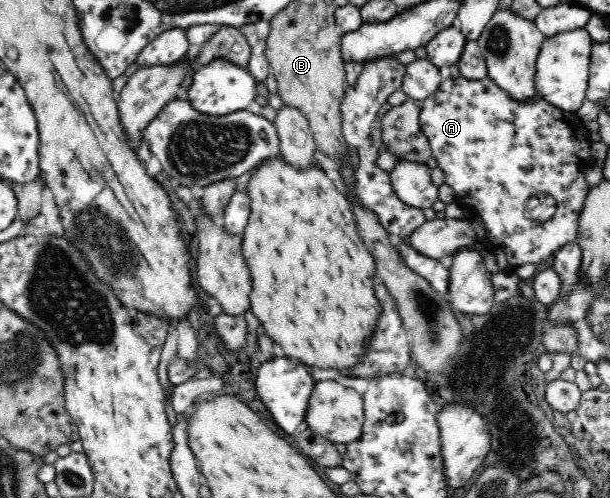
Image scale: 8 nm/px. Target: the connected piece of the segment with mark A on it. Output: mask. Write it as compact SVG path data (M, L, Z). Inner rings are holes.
M450 77L441 82L437 91L416 101L416 104L420 106L421 130L429 140L438 166L444 171L444 183L453 188L457 195L456 201L481 221L487 238L485 241L489 241L500 271L516 271L525 264L541 268L550 264L551 258L561 247L575 242L578 221L591 189L585 182L585 169L592 162L592 143L587 139L584 123L578 117L541 98L513 98L489 77ZM537 191L545 191L556 199L556 214L543 223L531 219L527 210L527 200Z

